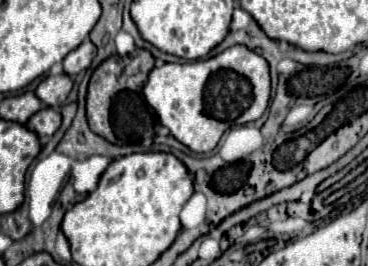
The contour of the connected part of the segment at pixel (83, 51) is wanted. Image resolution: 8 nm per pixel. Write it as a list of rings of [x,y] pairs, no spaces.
[[[89,38],[83,40],[83,44],[79,48],[75,48],[73,52],[69,52],[65,56],[65,60],[63,60],[63,74],[75,76],[75,74],[83,72],[91,64],[91,60],[95,56],[95,50],[97,48],[93,48],[93,44],[89,44]]]

